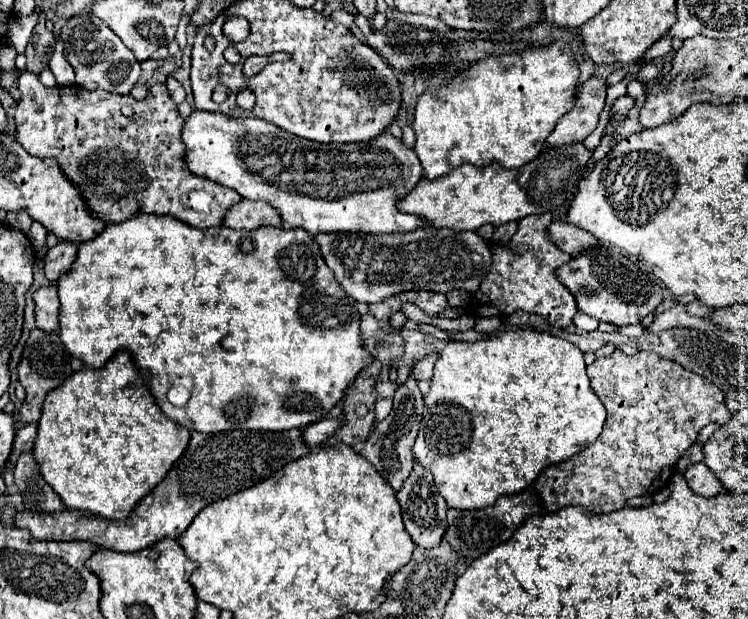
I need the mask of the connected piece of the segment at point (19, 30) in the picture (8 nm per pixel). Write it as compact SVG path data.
M32 12L32 14L26 16L26 18L12 18L12 20L8 20L6 38L8 38L10 42L14 42L18 54L24 54L26 44L28 44L30 36L32 36L34 26L36 26L36 20L38 20L38 14L36 14L36 12Z

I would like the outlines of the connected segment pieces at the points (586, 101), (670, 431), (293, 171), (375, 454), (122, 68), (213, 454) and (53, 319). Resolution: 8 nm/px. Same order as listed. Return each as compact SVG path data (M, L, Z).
M596 76L580 84L574 98L574 108L560 118L546 144L558 148L562 144L584 140L598 126L598 118L606 106L606 90L606 82Z
M614 350L610 356L596 358L588 366L588 378L608 410L606 426L598 440L576 454L576 458L562 464L552 464L540 474L540 478L536 478L534 490L548 512L556 512L566 506L584 506L590 512L604 514L620 510L632 496L652 496L672 478L676 462L696 442L698 432L710 422L724 424L730 418L730 412L724 406L724 392L718 386L708 382L704 376L698 376L652 352L626 356L624 352Z
M194 110L186 120L182 140L186 144L188 170L210 178L222 186L236 190L246 200L266 200L272 204L288 228L302 228L310 234L320 232L370 232L370 234L398 234L414 232L426 226L420 216L404 214L396 208L398 200L412 192L422 180L422 166L416 152L406 148L402 140L390 132L378 134L368 142L352 144L318 144L302 140L282 128L260 118L224 118L222 114Z
M410 374L408 380L404 384L398 386L398 390L394 392L394 406L392 412L378 424L374 424L368 440L364 442L364 448L360 450L360 454L370 460L374 464L374 468L388 480L388 484L394 490L400 490L404 476L410 474L412 468L412 446L418 434L418 426L420 426L420 418L422 418L422 410L424 410L424 402L422 402L422 394L418 390L418 380Z
M80 14L66 22L60 38L68 50L68 62L76 70L76 84L86 90L108 90L118 94L130 94L138 76L140 62L134 52L94 14Z
M298 428L286 432L192 432L186 452L170 468L164 482L146 494L126 520L114 522L82 510L64 510L56 514L22 512L18 516L18 526L28 528L36 540L88 540L100 548L110 548L116 552L144 550L160 538L178 538L202 508L262 482L272 472L280 470L292 460L302 458L308 452L310 450L302 444L302 432Z
M48 284L48 286L40 286L34 294L34 318L36 318L36 328L44 330L44 332L52 332L58 330L58 294L56 294L56 286Z

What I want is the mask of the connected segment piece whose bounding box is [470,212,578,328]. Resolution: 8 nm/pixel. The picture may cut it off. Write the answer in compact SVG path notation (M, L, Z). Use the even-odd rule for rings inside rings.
M530 214L518 222L518 232L512 236L508 246L494 246L494 266L490 274L480 284L480 294L472 296L470 312L474 316L494 316L494 304L498 314L512 314L516 310L532 312L544 316L556 328L568 328L578 312L574 296L568 288L558 280L556 270L570 262L572 256L560 250L548 234L548 226L552 224L552 214Z

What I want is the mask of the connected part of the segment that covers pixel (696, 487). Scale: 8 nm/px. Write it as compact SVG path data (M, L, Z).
M704 462L692 464L692 466L684 472L684 476L686 476L688 486L690 486L696 494L700 494L700 496L704 496L704 498L718 496L718 494L724 490L722 484L720 484L720 480L716 478L716 474L714 474L708 466L704 466Z

